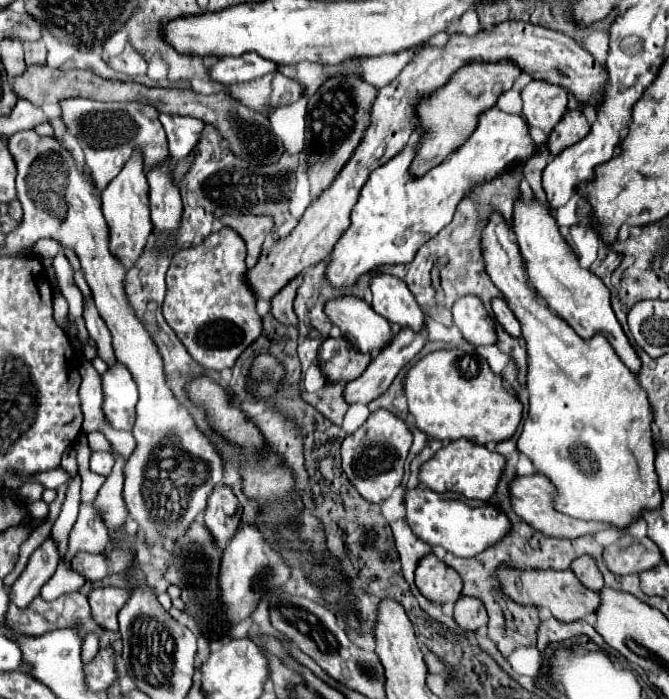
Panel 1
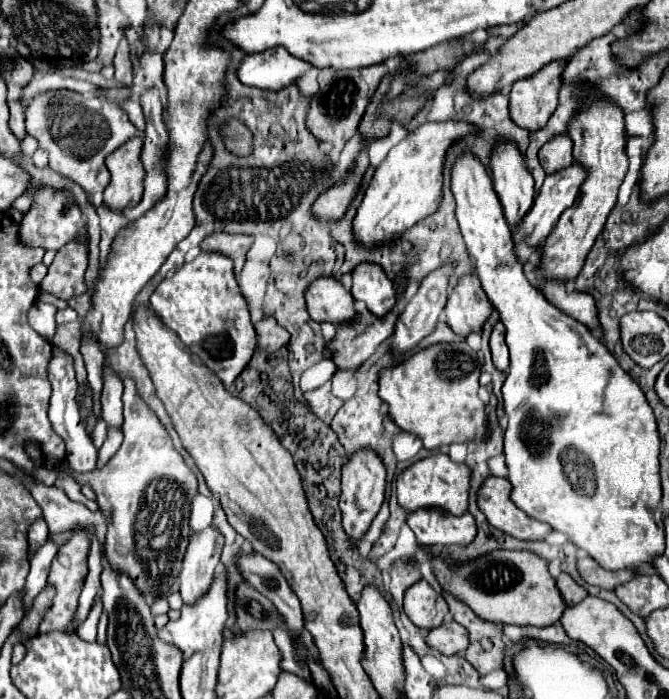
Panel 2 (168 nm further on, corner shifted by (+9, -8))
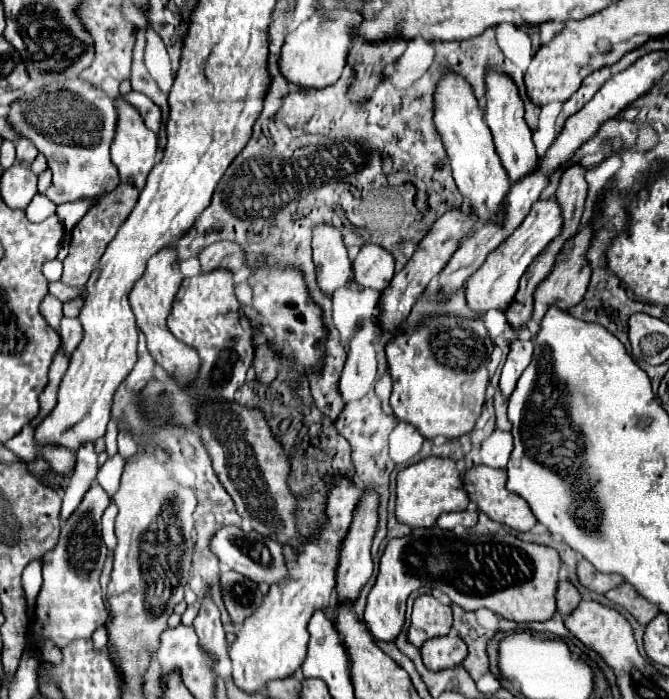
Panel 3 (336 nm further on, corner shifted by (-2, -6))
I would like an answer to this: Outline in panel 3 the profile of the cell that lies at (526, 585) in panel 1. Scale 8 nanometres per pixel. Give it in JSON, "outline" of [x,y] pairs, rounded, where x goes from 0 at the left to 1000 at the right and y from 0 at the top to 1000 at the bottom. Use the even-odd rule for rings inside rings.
{"outline":[[[652,753],[631,755],[631,758],[622,758],[622,764],[580,775],[568,801],[568,818],[565,818],[562,835],[556,838],[550,850],[544,887],[562,916],[589,918],[604,896],[601,881],[607,878],[607,856],[613,853],[616,844],[643,838],[670,850],[676,864],[685,864],[694,873],[729,870],[738,878],[756,887],[768,887],[768,890],[816,890],[831,876],[828,856],[831,856],[831,838],[834,838],[834,813],[837,813],[837,798],[828,784],[780,775],[765,764],[709,767],[709,764],[694,761],[691,767],[682,767],[679,761],[655,758]]]}

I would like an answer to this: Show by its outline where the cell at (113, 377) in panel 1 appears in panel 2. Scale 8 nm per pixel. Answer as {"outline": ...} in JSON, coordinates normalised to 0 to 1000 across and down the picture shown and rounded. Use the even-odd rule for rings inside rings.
{"outline":[[[163,615],[163,624],[160,624],[157,635],[148,644],[148,658],[145,658],[148,670],[157,667],[169,655],[169,649],[175,647],[175,641],[181,638],[181,629],[184,629],[184,618],[181,615]]]}

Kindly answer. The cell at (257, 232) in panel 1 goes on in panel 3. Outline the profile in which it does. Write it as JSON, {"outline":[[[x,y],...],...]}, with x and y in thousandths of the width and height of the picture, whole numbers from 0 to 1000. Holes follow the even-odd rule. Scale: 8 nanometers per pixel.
{"outline":[[[323,346],[317,352],[308,352],[296,369],[302,378],[302,389],[317,389],[326,383],[356,389],[365,381],[368,363],[365,355],[353,352],[353,346]]]}

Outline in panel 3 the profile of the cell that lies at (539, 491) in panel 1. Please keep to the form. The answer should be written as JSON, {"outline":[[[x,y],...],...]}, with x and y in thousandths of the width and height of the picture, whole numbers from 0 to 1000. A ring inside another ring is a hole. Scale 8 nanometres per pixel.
{"outline":[[[709,667],[694,681],[694,698],[703,710],[703,715],[720,730],[729,741],[735,741],[744,750],[753,750],[771,761],[789,761],[798,755],[801,741],[795,730],[789,730],[789,721],[774,707],[765,707],[756,701],[756,672],[741,672],[729,667]]]}

